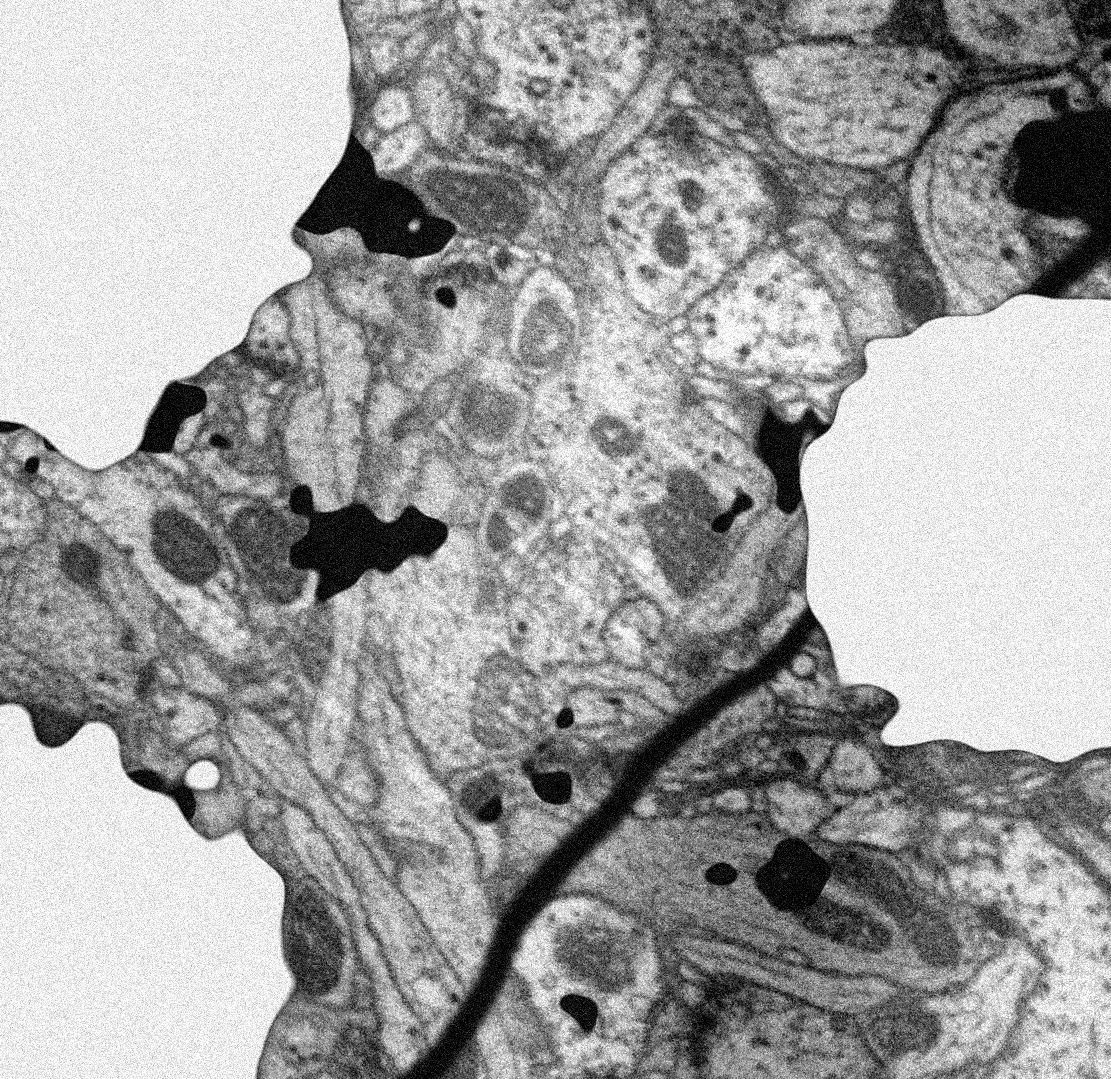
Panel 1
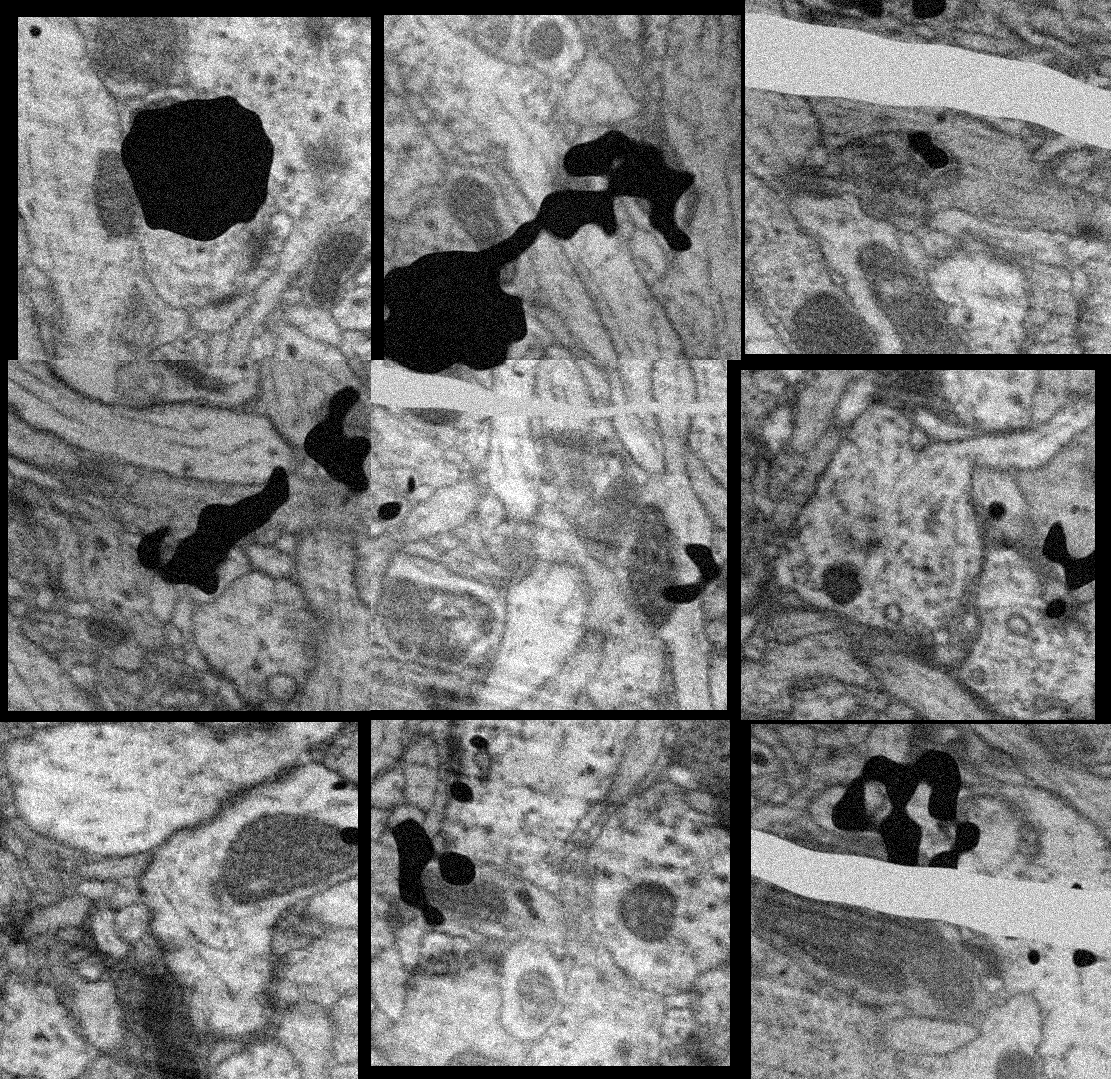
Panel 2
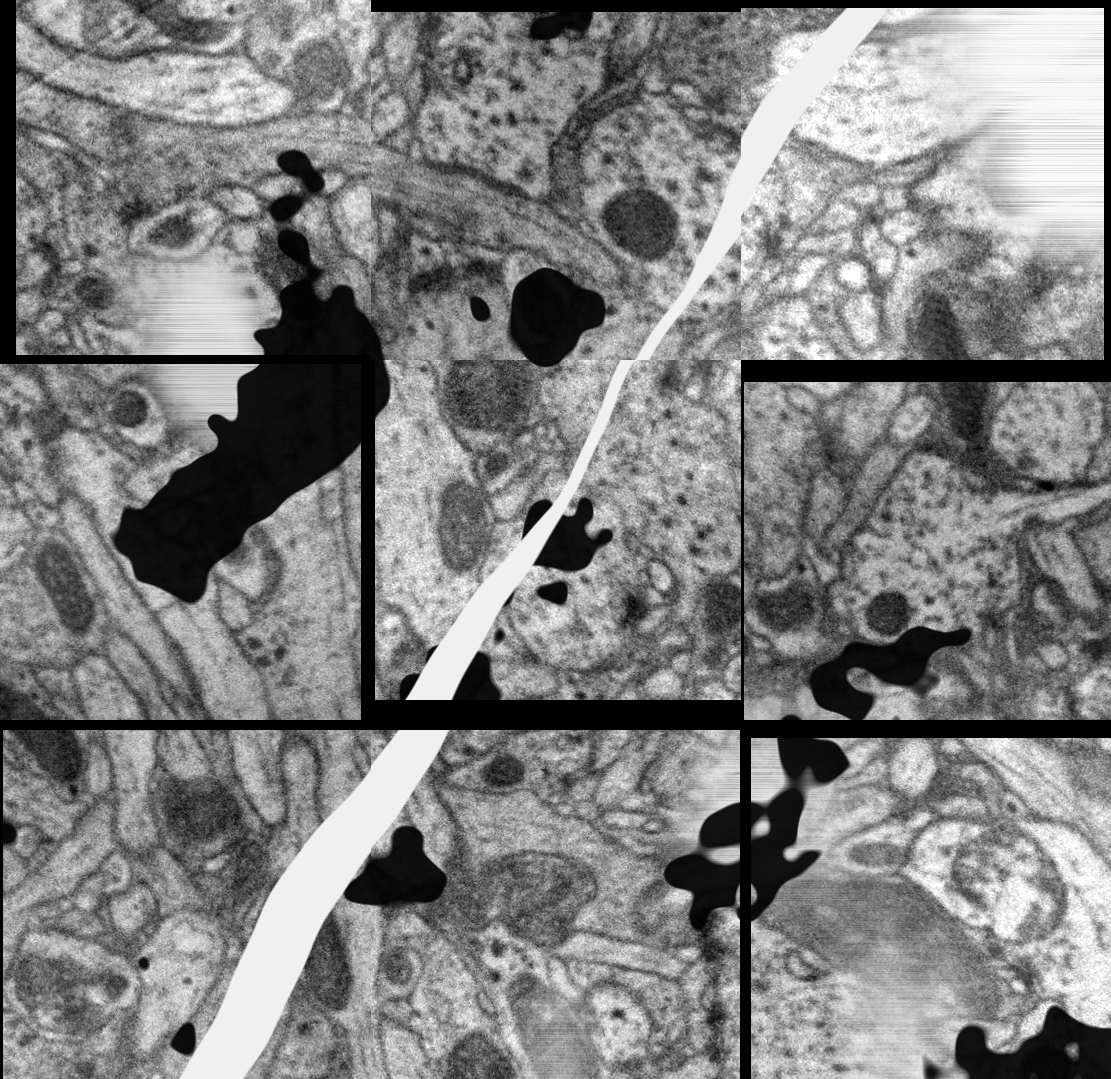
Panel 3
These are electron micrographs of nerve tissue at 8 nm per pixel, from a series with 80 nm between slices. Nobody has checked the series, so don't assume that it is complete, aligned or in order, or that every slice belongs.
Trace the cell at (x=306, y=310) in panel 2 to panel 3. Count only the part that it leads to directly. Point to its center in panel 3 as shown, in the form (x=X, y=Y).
(x=712, y=692)

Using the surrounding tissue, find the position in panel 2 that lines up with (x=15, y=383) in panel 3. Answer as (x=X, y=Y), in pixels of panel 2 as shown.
(x=431, y=23)

